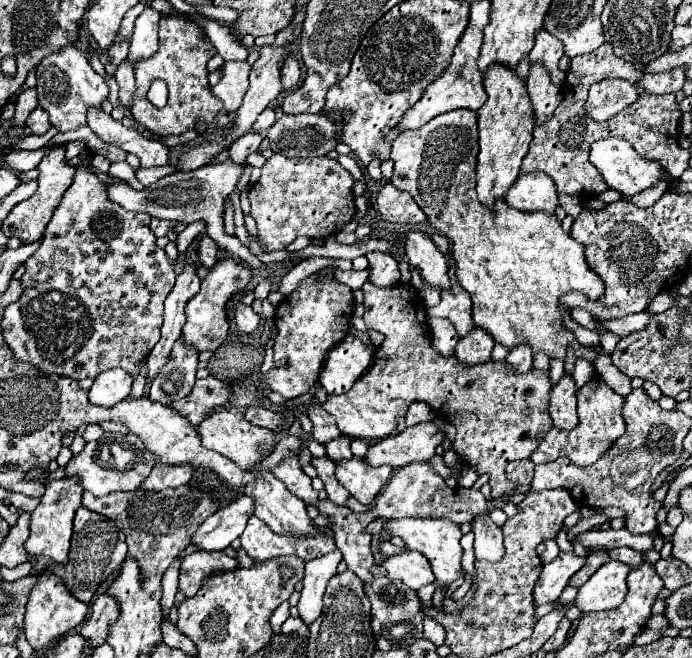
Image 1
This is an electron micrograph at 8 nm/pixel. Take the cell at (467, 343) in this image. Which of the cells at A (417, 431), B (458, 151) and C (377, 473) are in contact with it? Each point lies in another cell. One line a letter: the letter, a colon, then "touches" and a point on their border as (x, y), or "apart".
A: apart
B: touches (486, 332)
C: apart

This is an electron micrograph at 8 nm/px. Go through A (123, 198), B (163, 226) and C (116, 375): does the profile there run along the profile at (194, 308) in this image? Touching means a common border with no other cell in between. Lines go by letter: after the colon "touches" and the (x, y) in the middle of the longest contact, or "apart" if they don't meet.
A: touches (237, 260)
B: apart
C: apart

